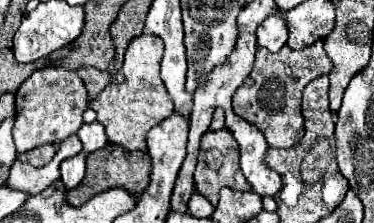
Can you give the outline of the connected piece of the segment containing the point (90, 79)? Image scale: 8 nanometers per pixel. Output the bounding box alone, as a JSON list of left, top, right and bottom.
[77,67,113,99]

